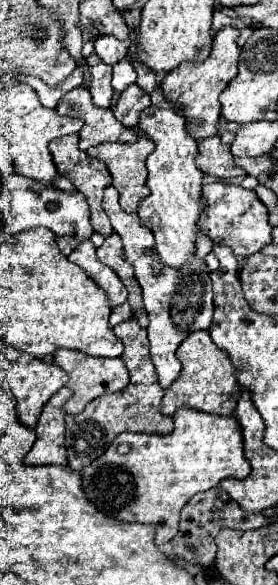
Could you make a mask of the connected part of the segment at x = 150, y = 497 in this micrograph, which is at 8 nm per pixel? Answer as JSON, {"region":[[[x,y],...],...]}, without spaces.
{"region":[[[180,407],[174,413],[174,431],[168,435],[146,435],[146,433],[122,433],[114,439],[114,443],[108,447],[108,451],[92,461],[88,467],[82,469],[82,489],[86,497],[96,505],[98,511],[104,515],[116,519],[116,521],[128,521],[128,523],[146,523],[156,529],[154,543],[164,545],[178,533],[178,513],[186,505],[190,497],[194,497],[200,491],[208,491],[216,487],[222,479],[234,477],[244,479],[250,473],[248,459],[244,455],[244,441],[242,441],[242,429],[238,425],[238,419],[234,415],[214,415],[196,411],[190,407]]]}

